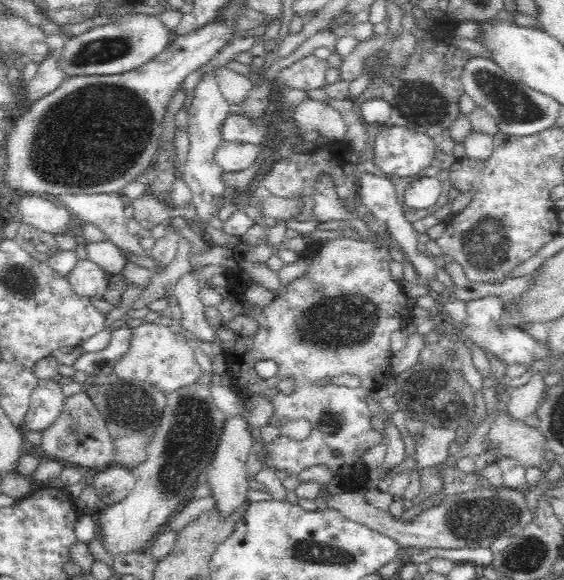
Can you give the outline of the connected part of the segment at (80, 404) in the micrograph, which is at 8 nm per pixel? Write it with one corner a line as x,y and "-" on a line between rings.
82,390
74,396
64,398
60,417
50,428
43,431
41,447
48,456
56,456
67,465
78,464
84,470
100,468
113,462
112,435
109,434
107,425
93,400

